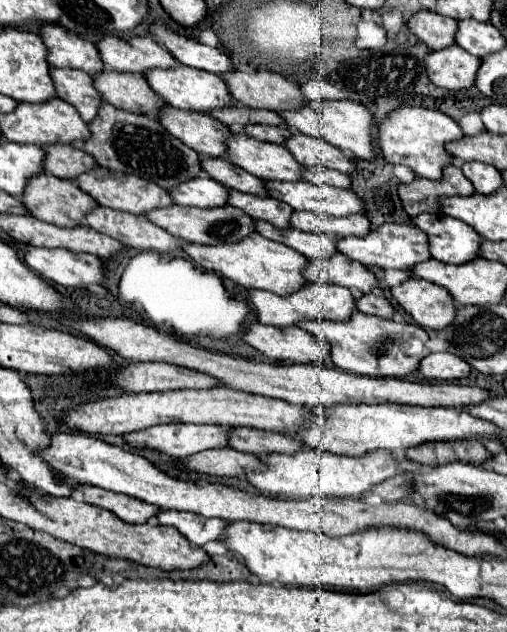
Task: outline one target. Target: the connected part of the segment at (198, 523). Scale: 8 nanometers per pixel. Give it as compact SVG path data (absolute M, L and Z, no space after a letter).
M160 511L156 515L160 525L176 527L190 543L204 547L208 541L222 541L226 521L224 519L206 519L192 511Z

